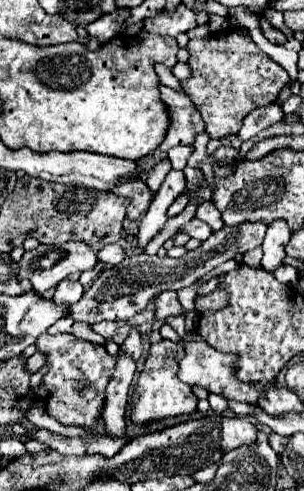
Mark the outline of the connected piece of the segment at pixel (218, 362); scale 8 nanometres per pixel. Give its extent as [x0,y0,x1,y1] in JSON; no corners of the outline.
[179,330,259,402]

